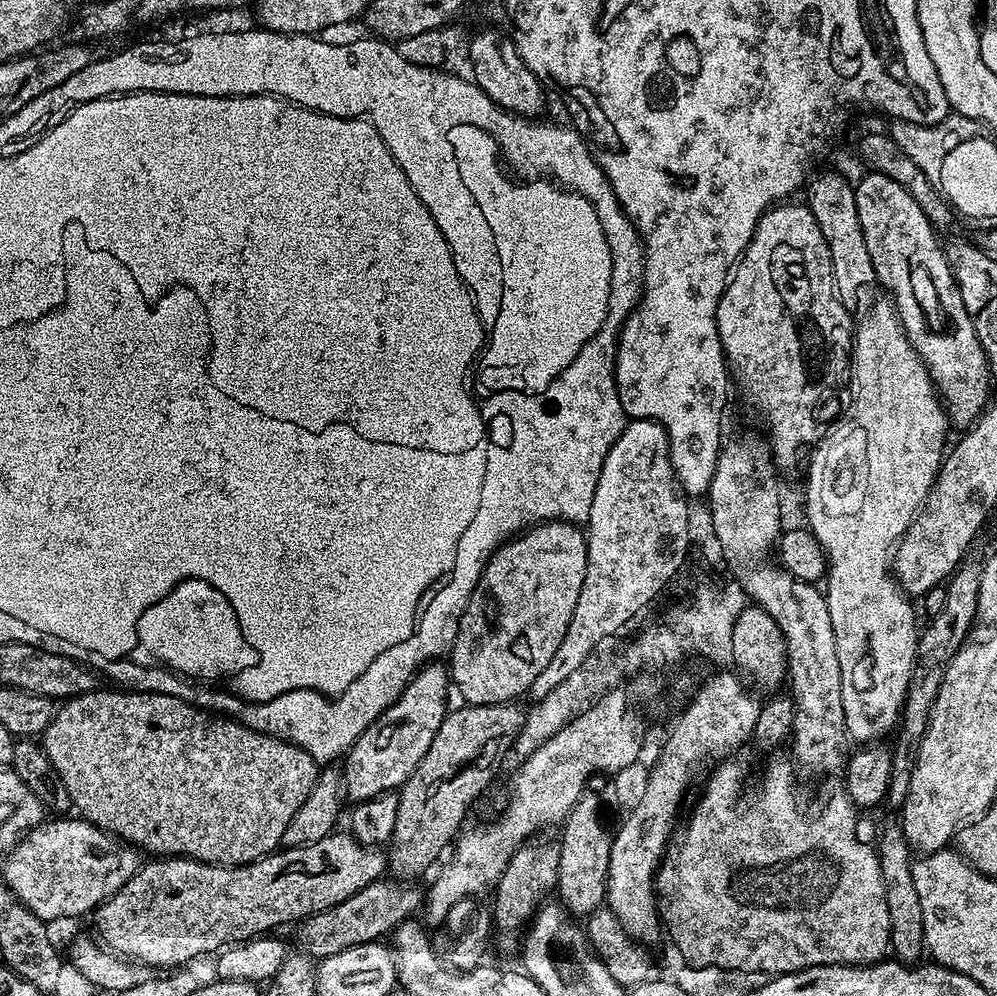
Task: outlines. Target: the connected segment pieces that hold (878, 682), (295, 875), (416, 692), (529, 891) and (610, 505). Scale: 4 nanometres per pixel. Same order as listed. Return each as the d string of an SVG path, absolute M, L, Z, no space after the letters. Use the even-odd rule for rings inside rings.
M880 298L873 303L872 307L867 309L859 317L858 323L854 328L854 339L852 341L852 370L850 373L850 399L842 413L842 415L825 431L824 435L816 441L814 447L811 449L812 457L808 460L808 485L804 488L804 516L806 519L806 527L814 534L814 538L818 538L818 542L822 550L824 551L824 559L826 561L826 591L824 597L828 603L828 609L830 610L830 626L834 626L834 638L836 639L836 649L838 650L838 667L842 670L842 710L844 711L844 731L849 737L852 736L857 741L855 742L860 746L867 746L873 742L879 741L884 738L884 735L888 731L891 733L893 728L897 725L900 718L900 709L904 707L904 699L906 698L906 690L910 686L910 674L914 670L914 650L916 649L916 637L918 635L918 624L916 628L916 612L912 609L913 601L909 599L903 588L900 587L895 575L890 571L894 564L894 549L897 544L900 543L902 537L906 534L906 530L912 525L912 519L916 516L916 513L924 507L924 500L930 494L933 482L936 481L936 475L940 472L940 465L942 463L942 457L946 452L946 444L944 448L944 439L947 438L948 432L950 433L950 425L948 422L948 414L944 411L944 406L940 402L940 395L936 393L936 387L932 385L932 379L930 374L926 370L926 366L922 362L922 358L914 350L914 346L910 342L910 338L906 334L906 330L902 326L900 317L896 314L896 306L892 303L891 299Z
M333 830L326 838L301 848L277 850L252 864L221 866L187 858L153 859L153 864L145 863L137 868L122 890L95 909L95 935L123 959L147 964L153 970L174 970L189 964L196 956L216 954L225 946L271 933L272 924L268 920L303 922L309 916L346 902L346 898L385 875L386 856L379 847L367 848L347 831L340 831Z
M429 662L420 668L412 677L412 681L404 687L399 698L356 739L354 746L348 749L342 760L342 775L344 791L349 801L369 800L383 792L398 790L408 781L410 774L414 774L418 762L426 758L426 750L430 750L430 742L434 742L438 726L442 726L445 716L450 711L450 703L448 704L450 672L445 665L444 668L442 665L440 662Z
M533 838L516 851L510 858L510 862L506 866L506 870L502 874L502 878L497 882L494 889L494 897L496 896L496 906L490 910L491 919L494 921L494 944L501 948L504 952L512 952L521 947L522 937L530 923L535 917L536 909L545 903L544 896L549 891L555 889L556 879L558 878L558 854L560 853L559 843L555 839L540 840L544 838Z
M651 418L629 419L625 423L622 434L614 442L614 446L610 446L610 450L606 454L606 462L598 474L598 486L594 490L594 506L590 506L590 518L586 525L588 561L586 562L586 578L582 578L582 594L578 594L578 603L574 606L574 614L570 614L570 626L566 626L566 634L562 638L558 650L554 650L554 658L550 658L550 662L546 662L546 670L542 670L542 674L538 674L538 678L534 678L534 682L528 688L527 695L529 697L532 696L531 699L533 701L544 699L546 694L549 694L550 690L554 689L554 686L562 686L566 682L566 678L570 677L574 670L583 667L584 663L588 661L588 657L593 655L598 644L614 635L623 624L630 623L632 616L638 615L675 578L676 571L684 564L684 555L690 552L687 534L689 505L685 493L680 485L676 483L676 475L672 469L672 459L670 458L670 442L668 441L666 430L659 422Z

